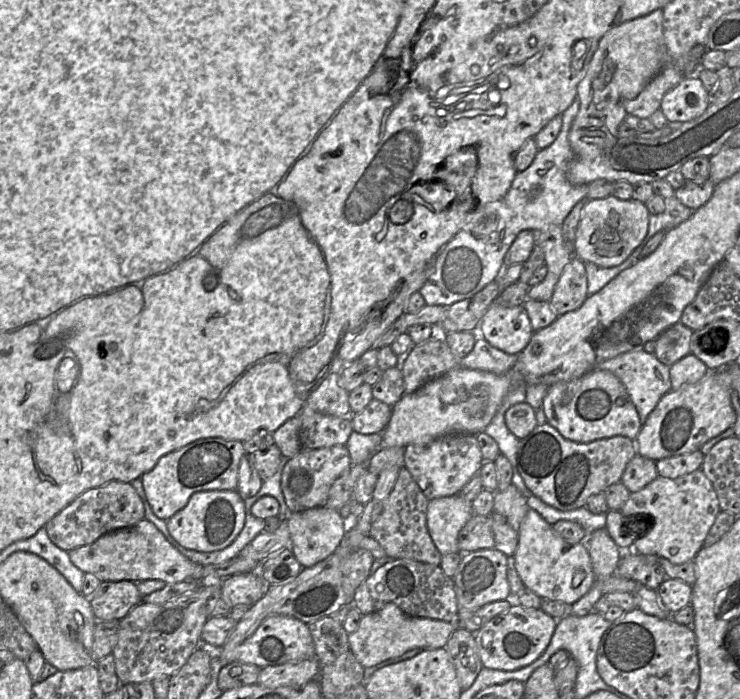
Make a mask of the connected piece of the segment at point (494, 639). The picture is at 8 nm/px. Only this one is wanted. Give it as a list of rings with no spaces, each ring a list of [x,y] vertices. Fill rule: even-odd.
[[[512,605],[507,612],[495,616],[475,633],[483,666],[489,669],[514,671],[530,665],[547,649],[557,624],[557,619],[541,608]]]

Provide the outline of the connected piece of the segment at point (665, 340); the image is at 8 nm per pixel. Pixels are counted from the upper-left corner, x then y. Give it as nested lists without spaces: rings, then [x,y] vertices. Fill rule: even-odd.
[[[678,322],[656,338],[654,355],[667,366],[671,366],[691,353],[691,338],[693,331]]]

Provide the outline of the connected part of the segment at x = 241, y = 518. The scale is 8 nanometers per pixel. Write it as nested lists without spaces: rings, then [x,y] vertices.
[[[212,490],[194,493],[187,505],[167,522],[170,535],[183,547],[200,552],[213,552],[228,547],[245,524],[245,502],[237,490]]]

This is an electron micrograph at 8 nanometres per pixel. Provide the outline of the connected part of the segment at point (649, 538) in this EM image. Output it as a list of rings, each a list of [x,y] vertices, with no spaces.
[[[700,468],[675,479],[658,476],[643,489],[631,493],[619,512],[626,518],[635,517],[635,522],[638,523],[633,530],[634,533],[631,533],[633,535],[640,533],[640,537],[635,540],[632,546],[635,552],[657,555],[667,558],[672,563],[682,564],[693,561],[699,550],[704,547],[705,539],[720,510],[717,493],[711,481]]]

